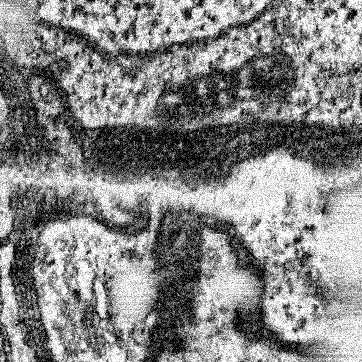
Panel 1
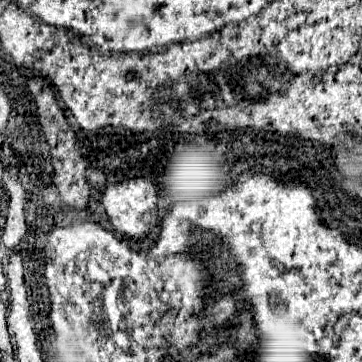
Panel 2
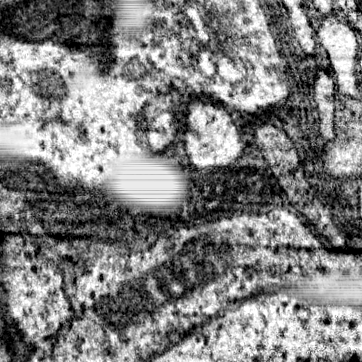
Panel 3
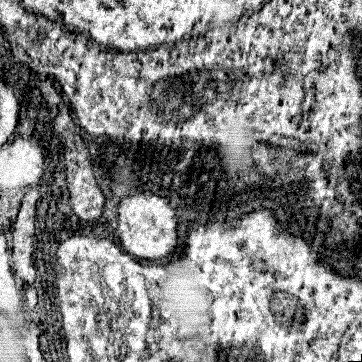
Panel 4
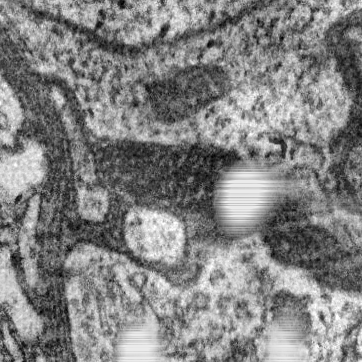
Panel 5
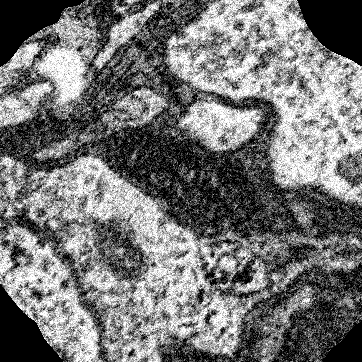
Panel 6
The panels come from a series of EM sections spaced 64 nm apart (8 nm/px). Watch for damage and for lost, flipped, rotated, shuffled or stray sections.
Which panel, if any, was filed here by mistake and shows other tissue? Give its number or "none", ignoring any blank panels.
none

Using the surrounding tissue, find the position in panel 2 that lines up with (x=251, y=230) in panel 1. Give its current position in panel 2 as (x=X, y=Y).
(x=257, y=231)

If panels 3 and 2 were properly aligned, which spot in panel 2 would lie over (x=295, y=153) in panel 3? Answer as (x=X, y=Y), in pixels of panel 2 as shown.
(x=62, y=180)

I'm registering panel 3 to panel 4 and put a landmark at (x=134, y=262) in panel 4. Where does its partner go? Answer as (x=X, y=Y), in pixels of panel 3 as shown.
(x=205, y=91)

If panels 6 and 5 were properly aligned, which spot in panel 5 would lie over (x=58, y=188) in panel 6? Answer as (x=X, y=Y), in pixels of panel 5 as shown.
(x=100, y=88)

